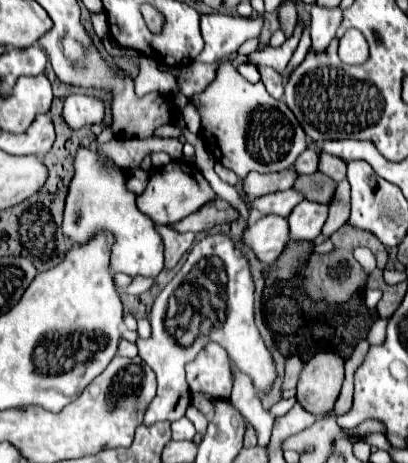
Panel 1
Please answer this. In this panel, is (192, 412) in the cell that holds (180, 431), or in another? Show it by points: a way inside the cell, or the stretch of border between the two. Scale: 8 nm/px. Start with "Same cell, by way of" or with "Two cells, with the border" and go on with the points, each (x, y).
Two cells, with the border (185, 417), (189, 418), (189, 420), (193, 422), (196, 428), (196, 433)

